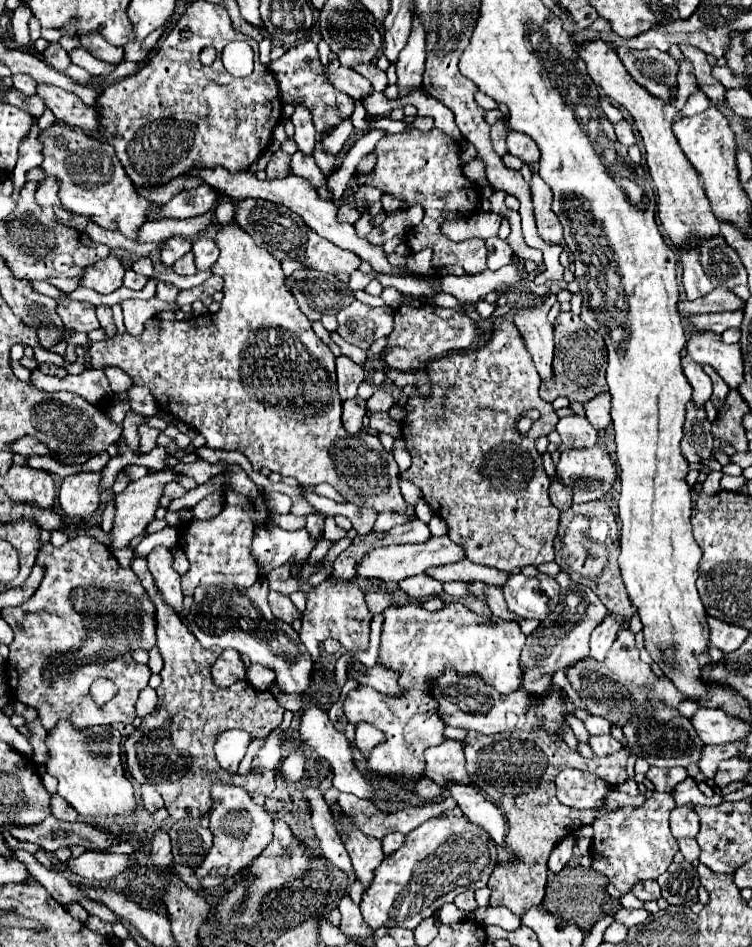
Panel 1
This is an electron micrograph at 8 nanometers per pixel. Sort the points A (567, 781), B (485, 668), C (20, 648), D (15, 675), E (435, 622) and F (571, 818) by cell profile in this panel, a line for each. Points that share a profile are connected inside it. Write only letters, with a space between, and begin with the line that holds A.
A
B E
C D
F

